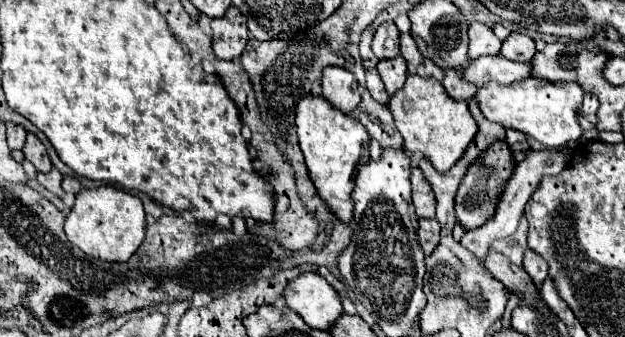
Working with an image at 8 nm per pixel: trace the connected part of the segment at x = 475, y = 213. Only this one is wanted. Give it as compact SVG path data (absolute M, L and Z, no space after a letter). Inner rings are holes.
M499 140L497 144L493 144L493 148L489 148L489 152L481 154L481 160L473 160L465 180L461 180L461 188L457 190L457 200L455 200L457 220L465 226L465 230L479 228L481 224L485 224L485 220L493 218L497 200L501 198L501 192L505 190L509 176L513 176L513 168L515 168L515 158L507 140Z

